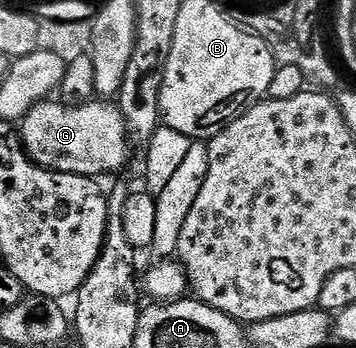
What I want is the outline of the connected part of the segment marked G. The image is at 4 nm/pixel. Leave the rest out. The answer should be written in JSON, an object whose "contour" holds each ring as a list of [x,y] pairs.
{"contour":[[[56,98],[43,100],[25,114],[18,135],[28,157],[52,172],[101,178],[128,164],[128,127],[119,107],[112,102],[70,105]]]}

